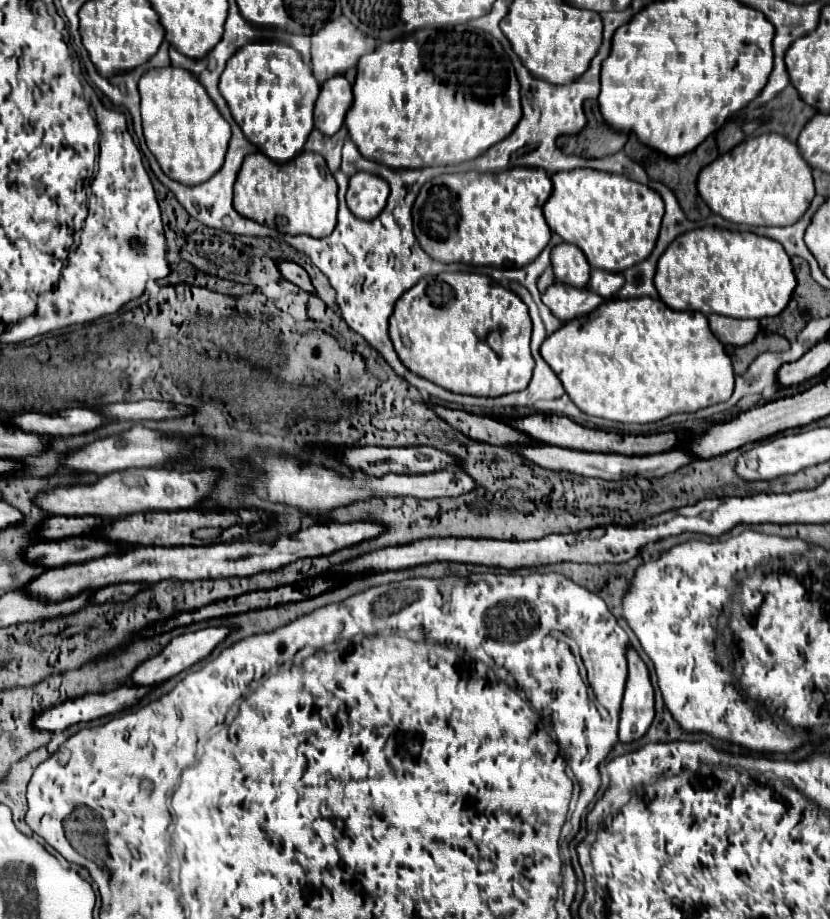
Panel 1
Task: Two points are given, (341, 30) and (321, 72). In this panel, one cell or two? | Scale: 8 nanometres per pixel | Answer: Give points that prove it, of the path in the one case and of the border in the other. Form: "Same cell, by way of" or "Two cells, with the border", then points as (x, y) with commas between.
Same cell, by way of (321, 66)

